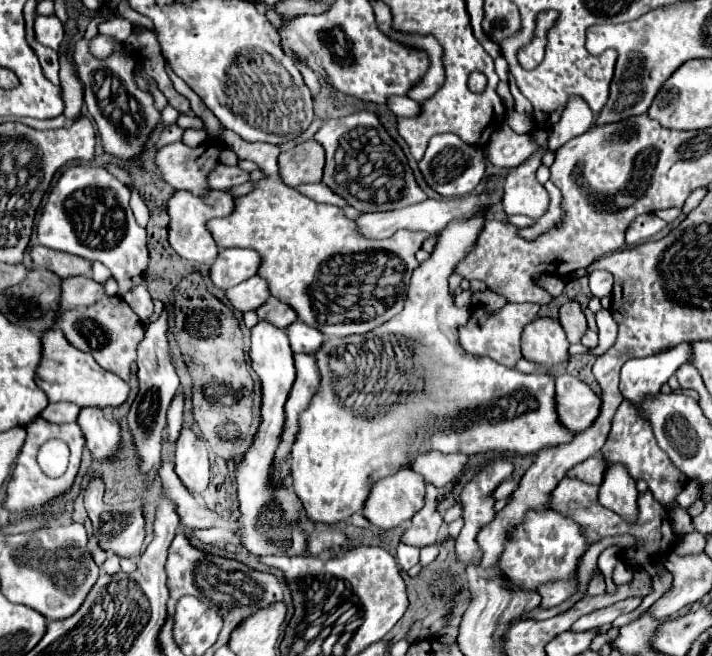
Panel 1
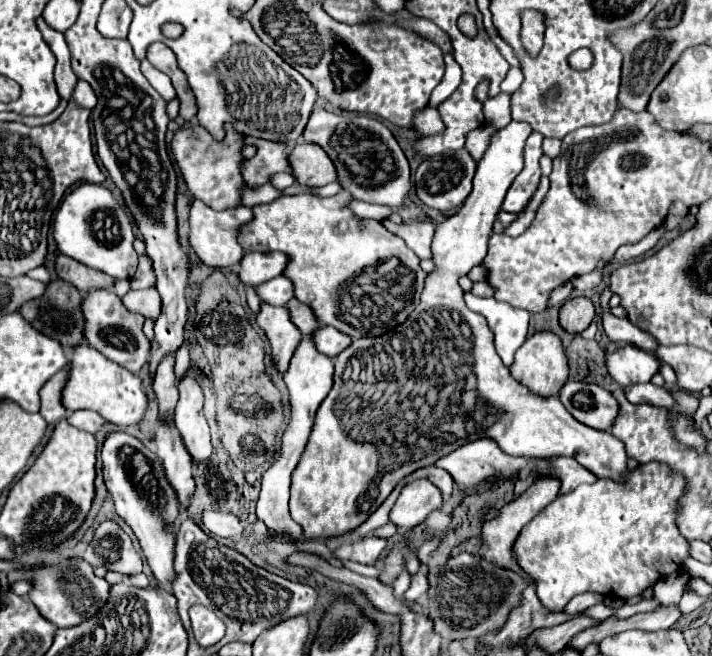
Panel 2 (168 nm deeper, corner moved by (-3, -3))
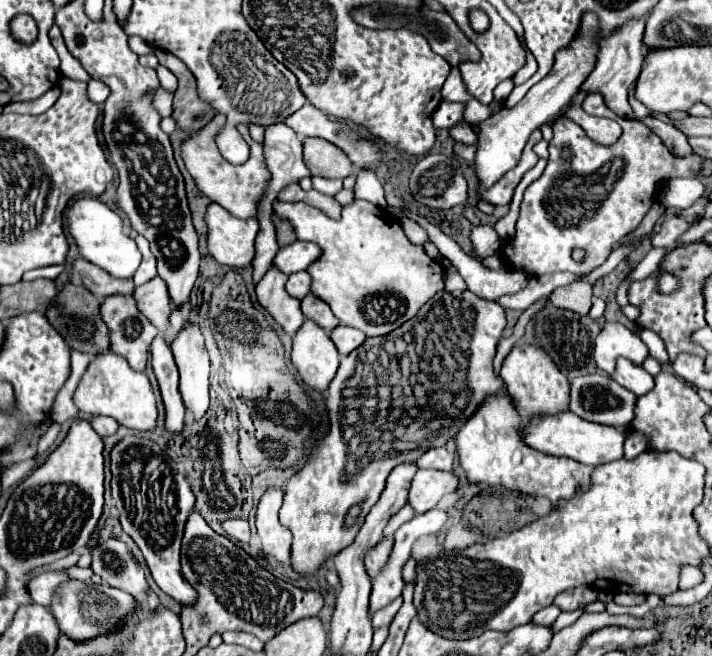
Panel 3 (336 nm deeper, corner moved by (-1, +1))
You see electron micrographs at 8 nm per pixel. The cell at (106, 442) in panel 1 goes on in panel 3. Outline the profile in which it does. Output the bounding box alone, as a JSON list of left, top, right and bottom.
[110,436,198,606]

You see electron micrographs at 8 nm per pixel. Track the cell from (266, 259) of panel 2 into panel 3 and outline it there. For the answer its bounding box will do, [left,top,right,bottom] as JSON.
[274,242,320,274]

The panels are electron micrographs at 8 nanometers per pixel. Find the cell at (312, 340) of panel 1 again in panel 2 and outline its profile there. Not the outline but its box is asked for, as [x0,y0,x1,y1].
[312,326,352,358]

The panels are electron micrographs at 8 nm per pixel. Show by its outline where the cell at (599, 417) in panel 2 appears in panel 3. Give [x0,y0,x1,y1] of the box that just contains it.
[570,374,636,432]

